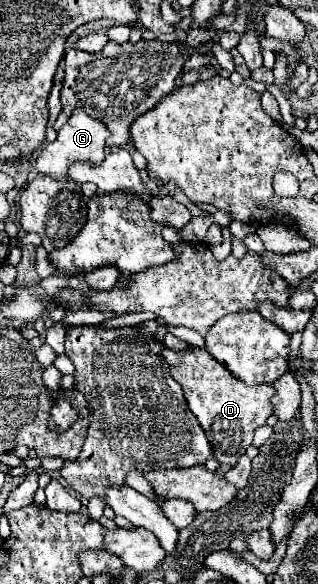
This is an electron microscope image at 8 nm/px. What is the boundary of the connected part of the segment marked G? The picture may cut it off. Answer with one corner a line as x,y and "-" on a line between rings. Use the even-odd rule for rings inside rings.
73,111
73,115
69,117
69,121
59,129
57,139
53,143
49,143
39,159
35,161
35,169
43,175
55,177
55,179
67,179
67,171
75,161
91,161
91,163
101,163
105,159
105,141
109,137
109,129
105,127
105,123
101,123
99,119
93,119
91,115
87,115
85,111

